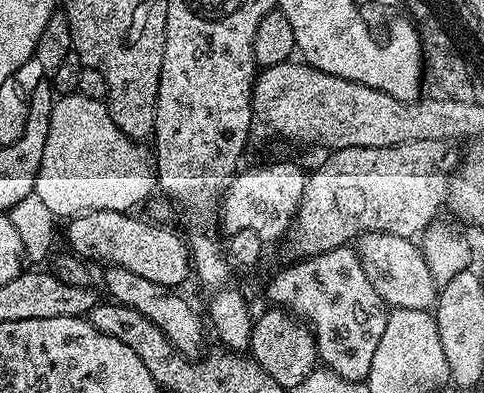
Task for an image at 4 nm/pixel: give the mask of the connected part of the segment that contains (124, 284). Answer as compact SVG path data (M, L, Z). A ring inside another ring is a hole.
M109 265L103 273L104 288L109 288L108 296L112 298L116 304L125 305L129 309L139 311L143 315L147 315L147 319L151 319L151 323L155 323L155 327L159 327L159 331L163 331L163 335L167 335L167 339L184 357L197 359L206 352L205 349L205 329L207 333L207 325L199 314L193 310L193 305L185 297L180 297L176 288L160 285L159 283L151 283L151 279L143 279L143 275L135 275L131 271L127 271L118 265Z

